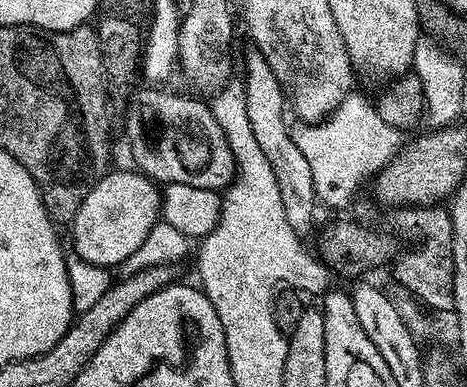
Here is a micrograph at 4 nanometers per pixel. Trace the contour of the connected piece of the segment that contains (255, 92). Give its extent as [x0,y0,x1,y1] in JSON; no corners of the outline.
[243,47,317,234]

